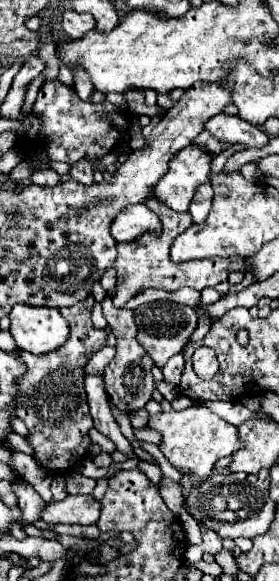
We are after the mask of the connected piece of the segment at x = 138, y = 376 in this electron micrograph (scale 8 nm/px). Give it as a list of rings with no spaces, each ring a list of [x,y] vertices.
[[[106,297],[102,301],[102,309],[104,309],[104,317],[108,321],[110,331],[116,335],[116,357],[114,361],[104,369],[104,383],[106,383],[106,391],[112,399],[112,405],[130,413],[136,409],[142,409],[150,399],[152,399],[152,391],[154,391],[154,381],[152,381],[152,365],[154,361],[148,357],[148,353],[144,351],[144,347],[136,341],[136,323],[134,323],[134,311],[130,309],[116,309],[112,305],[112,299]]]

